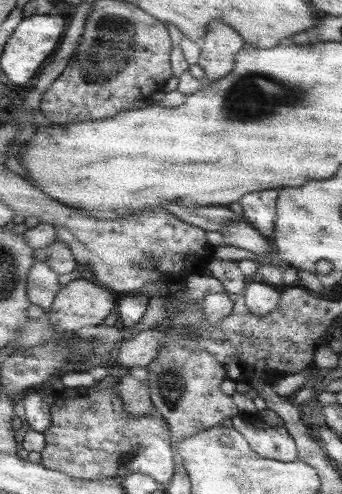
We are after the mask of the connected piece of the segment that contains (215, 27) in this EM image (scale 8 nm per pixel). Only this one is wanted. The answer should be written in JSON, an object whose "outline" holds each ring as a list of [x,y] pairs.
{"outline":[[[215,20],[207,24],[205,36],[197,40],[197,44],[201,50],[197,66],[205,72],[205,80],[217,82],[233,70],[235,54],[243,48],[245,40],[239,38],[239,34],[229,26]]]}

